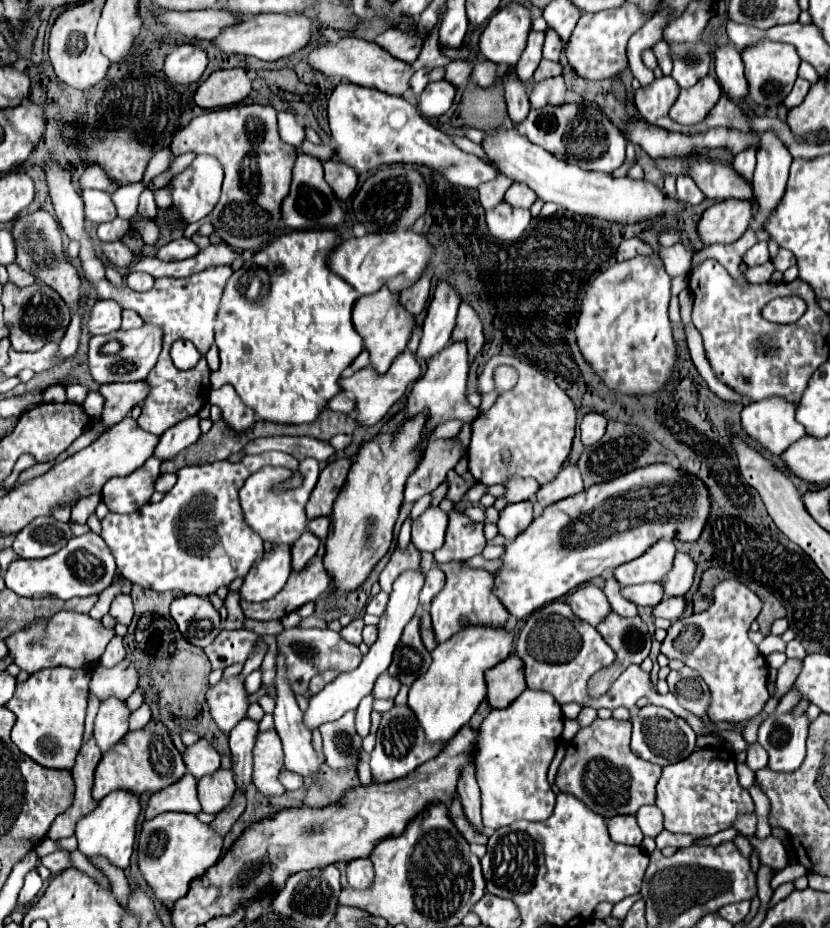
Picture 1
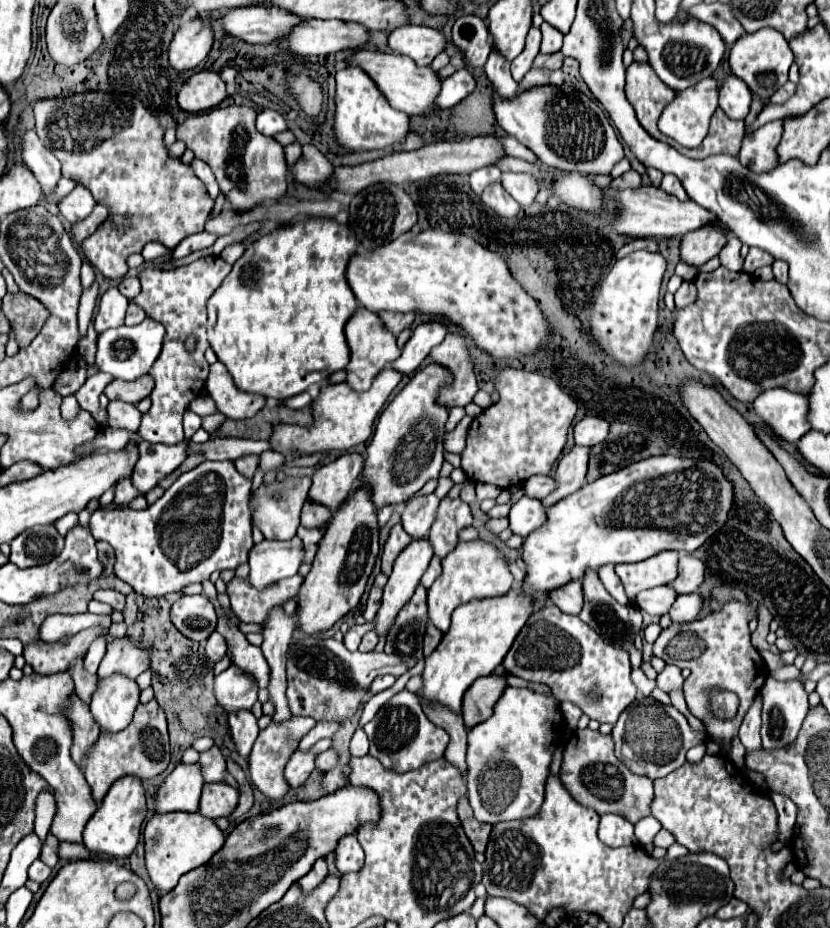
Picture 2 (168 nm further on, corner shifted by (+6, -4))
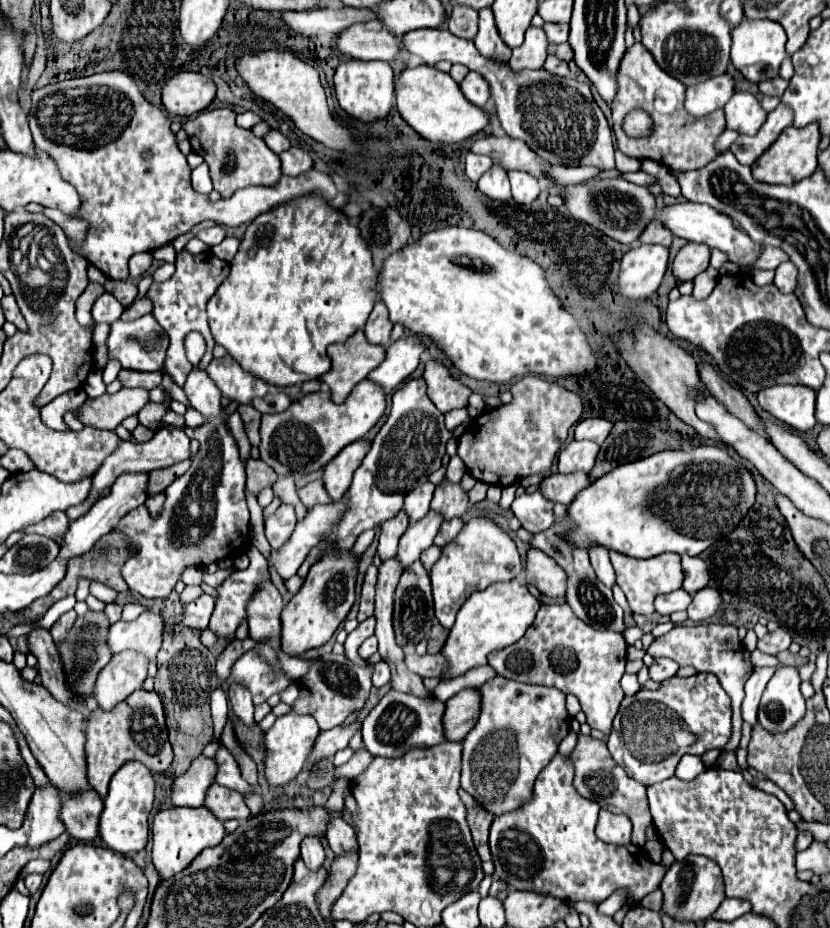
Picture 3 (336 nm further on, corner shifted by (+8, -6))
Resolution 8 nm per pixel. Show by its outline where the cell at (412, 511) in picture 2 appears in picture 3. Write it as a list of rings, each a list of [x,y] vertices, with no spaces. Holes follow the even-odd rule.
[[[424,480],[424,482],[420,482],[412,492],[406,494],[406,498],[404,498],[404,508],[402,508],[402,510],[408,514],[410,524],[422,520],[422,518],[428,514],[434,488],[436,488],[434,484],[430,484],[428,480]]]

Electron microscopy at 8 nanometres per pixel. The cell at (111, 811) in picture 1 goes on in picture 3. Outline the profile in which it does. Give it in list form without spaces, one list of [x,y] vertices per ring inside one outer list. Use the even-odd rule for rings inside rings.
[[[126,762],[110,782],[108,796],[104,798],[104,810],[100,814],[98,836],[100,840],[118,854],[136,854],[148,842],[148,814],[154,802],[154,778],[140,762]]]

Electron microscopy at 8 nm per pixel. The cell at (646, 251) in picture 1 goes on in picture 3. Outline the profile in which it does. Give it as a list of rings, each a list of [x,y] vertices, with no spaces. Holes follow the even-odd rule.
[[[650,222],[646,226],[646,230],[640,234],[640,238],[636,240],[634,246],[642,246],[642,244],[662,244],[662,246],[670,246],[672,244],[672,234],[668,234],[668,230],[664,230],[664,226],[656,226],[656,222]]]

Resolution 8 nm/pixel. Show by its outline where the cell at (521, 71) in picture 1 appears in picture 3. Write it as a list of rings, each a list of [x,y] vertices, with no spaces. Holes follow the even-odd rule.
[[[530,26],[526,30],[526,40],[520,48],[512,50],[512,58],[508,60],[510,68],[514,72],[520,70],[538,70],[542,68],[544,60],[546,60],[546,48],[548,48],[548,40],[542,28],[534,28]]]

